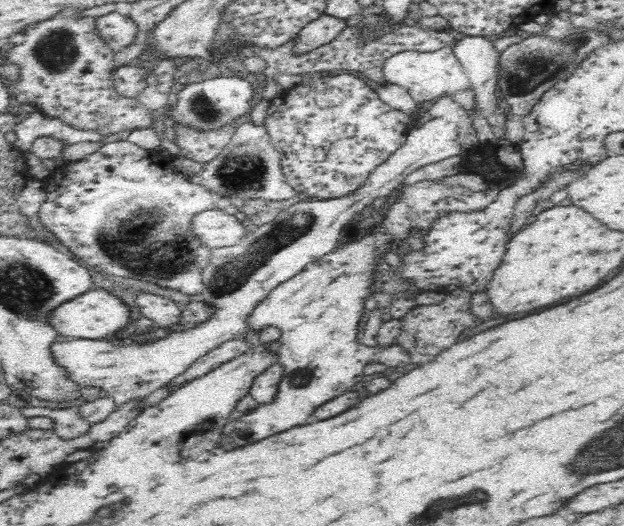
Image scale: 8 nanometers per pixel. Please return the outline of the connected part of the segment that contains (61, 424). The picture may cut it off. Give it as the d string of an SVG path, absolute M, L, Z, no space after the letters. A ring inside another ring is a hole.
M21 399L21 411L25 416L31 418L35 418L35 416L50 418L54 424L54 431L63 439L75 438L85 434L92 425L81 415L79 404L52 407Z

